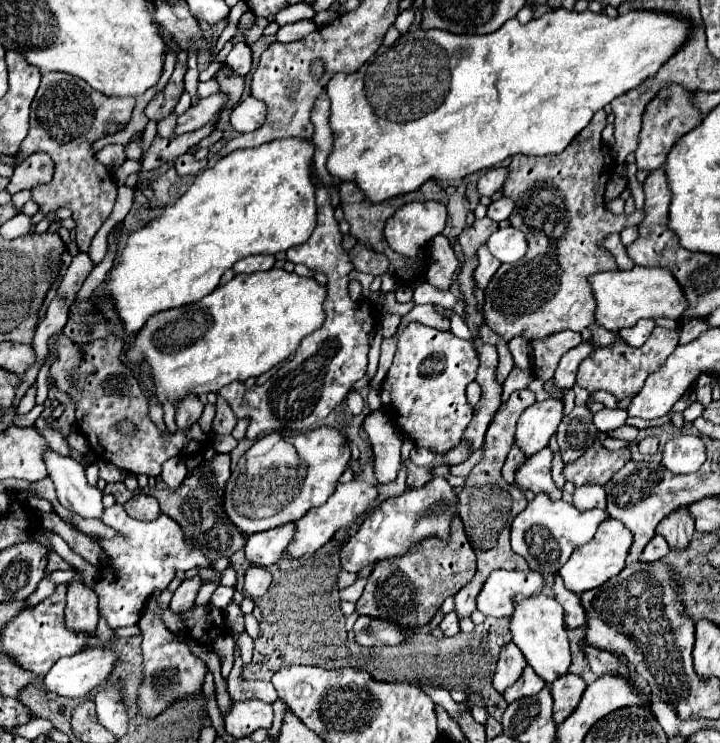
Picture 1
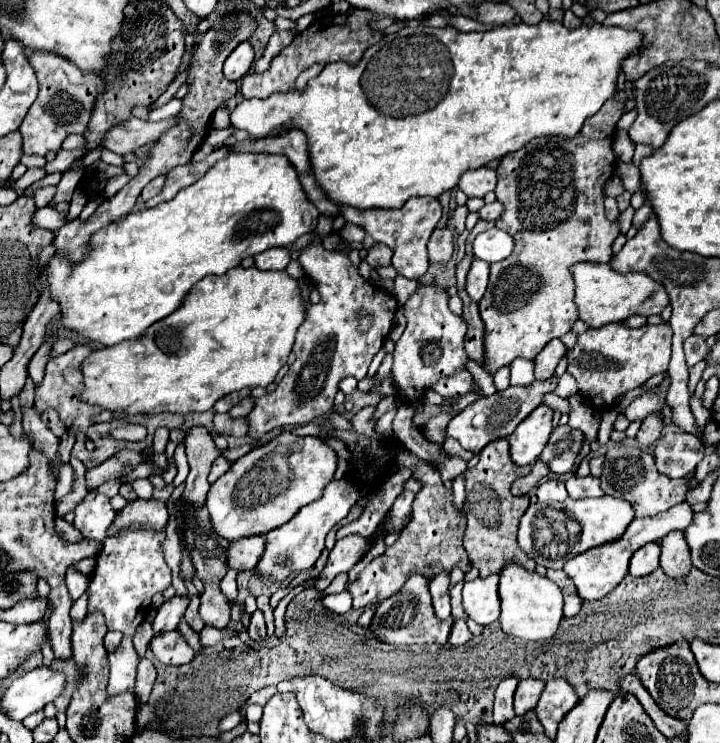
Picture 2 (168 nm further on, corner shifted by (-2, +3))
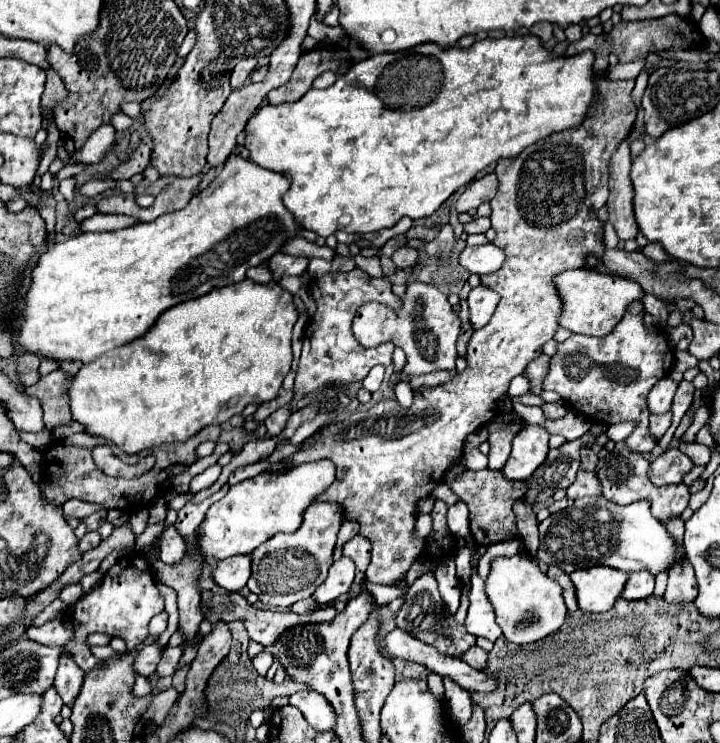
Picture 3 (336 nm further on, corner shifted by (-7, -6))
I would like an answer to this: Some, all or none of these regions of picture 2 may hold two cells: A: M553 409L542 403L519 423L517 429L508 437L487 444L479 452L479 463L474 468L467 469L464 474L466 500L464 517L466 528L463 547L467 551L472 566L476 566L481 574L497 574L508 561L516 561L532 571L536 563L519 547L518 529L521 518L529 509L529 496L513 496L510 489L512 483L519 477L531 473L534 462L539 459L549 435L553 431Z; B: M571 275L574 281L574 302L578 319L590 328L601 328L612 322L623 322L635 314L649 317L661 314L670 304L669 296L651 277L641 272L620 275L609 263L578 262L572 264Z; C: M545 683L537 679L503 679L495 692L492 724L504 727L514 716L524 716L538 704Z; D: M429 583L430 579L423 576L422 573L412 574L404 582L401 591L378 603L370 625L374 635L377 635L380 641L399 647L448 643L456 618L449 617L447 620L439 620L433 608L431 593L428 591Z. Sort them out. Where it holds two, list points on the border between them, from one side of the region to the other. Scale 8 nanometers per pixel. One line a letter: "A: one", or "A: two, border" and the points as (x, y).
A: two, border (508, 439), (507, 447), (510, 458), (520, 466), (532, 465)
B: one
C: two, border (518, 681), (513, 692), (513, 711), (516, 715)
D: one

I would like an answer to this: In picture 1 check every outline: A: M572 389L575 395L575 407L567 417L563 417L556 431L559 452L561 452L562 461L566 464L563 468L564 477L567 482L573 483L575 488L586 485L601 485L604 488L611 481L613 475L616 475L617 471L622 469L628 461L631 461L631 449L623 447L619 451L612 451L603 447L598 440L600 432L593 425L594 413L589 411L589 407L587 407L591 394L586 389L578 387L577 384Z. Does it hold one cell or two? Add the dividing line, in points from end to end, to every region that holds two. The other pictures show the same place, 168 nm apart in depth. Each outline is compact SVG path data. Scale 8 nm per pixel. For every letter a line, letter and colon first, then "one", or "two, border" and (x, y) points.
A: two, border (597, 439), (576, 459), (565, 463)

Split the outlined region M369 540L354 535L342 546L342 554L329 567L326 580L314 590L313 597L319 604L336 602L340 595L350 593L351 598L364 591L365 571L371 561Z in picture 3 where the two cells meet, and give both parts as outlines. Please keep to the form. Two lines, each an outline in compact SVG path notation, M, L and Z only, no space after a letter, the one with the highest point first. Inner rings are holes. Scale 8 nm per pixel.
M359 534L354 535L342 546L343 556L351 557L355 564L355 581L349 589L351 598L357 597L360 592L364 591L362 584L365 581L365 571L371 561L371 549L369 540Z
M340 556L338 560L333 561L329 567L326 580L323 581L314 590L313 597L319 604L329 604L331 601L336 602L340 595L349 592L351 585L355 581L355 564L352 558Z

